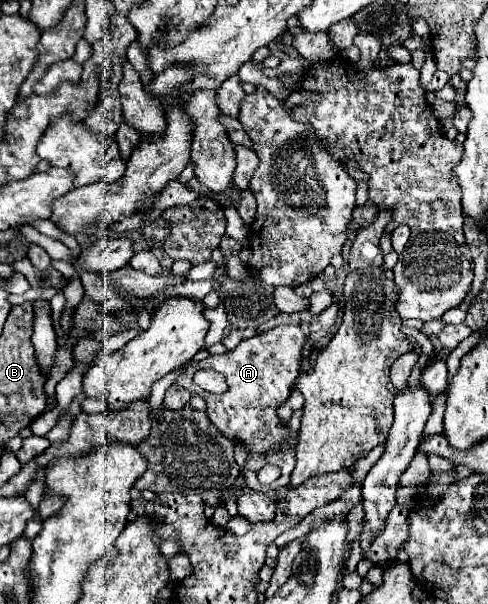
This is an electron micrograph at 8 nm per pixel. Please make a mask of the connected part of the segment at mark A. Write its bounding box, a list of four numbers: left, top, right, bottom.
[176,325,306,493]

